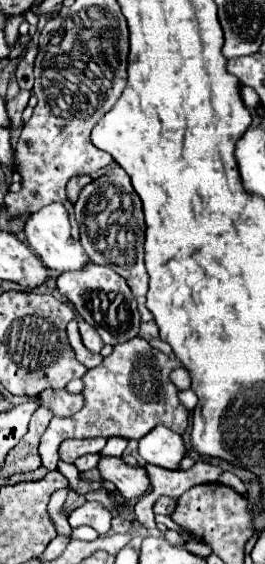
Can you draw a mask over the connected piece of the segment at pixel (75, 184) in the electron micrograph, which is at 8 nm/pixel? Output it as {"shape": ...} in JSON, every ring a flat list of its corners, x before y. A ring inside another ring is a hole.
{"shape":[[91,176,71,178,71,180,69,180,69,184,67,184,67,198,69,198,71,202,75,202,75,200,77,200,77,196,79,196,79,192,81,192,81,188,83,188,85,184,89,184,91,180,93,180]]}

